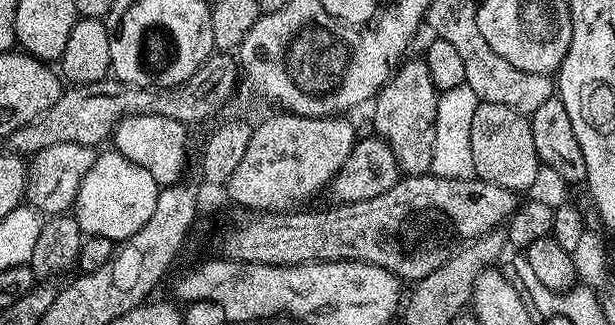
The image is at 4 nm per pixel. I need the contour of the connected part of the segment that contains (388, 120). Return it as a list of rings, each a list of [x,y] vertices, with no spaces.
[[[403,61],[390,75],[373,99],[374,130],[377,137],[392,148],[403,175],[428,174],[432,164],[432,148],[436,144],[436,104],[439,91],[434,89],[428,76],[428,64]]]

